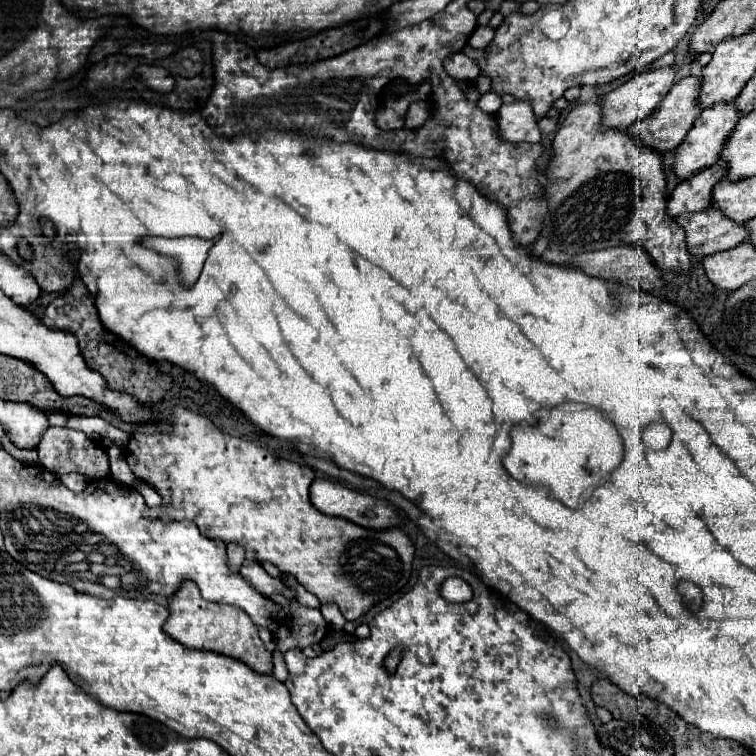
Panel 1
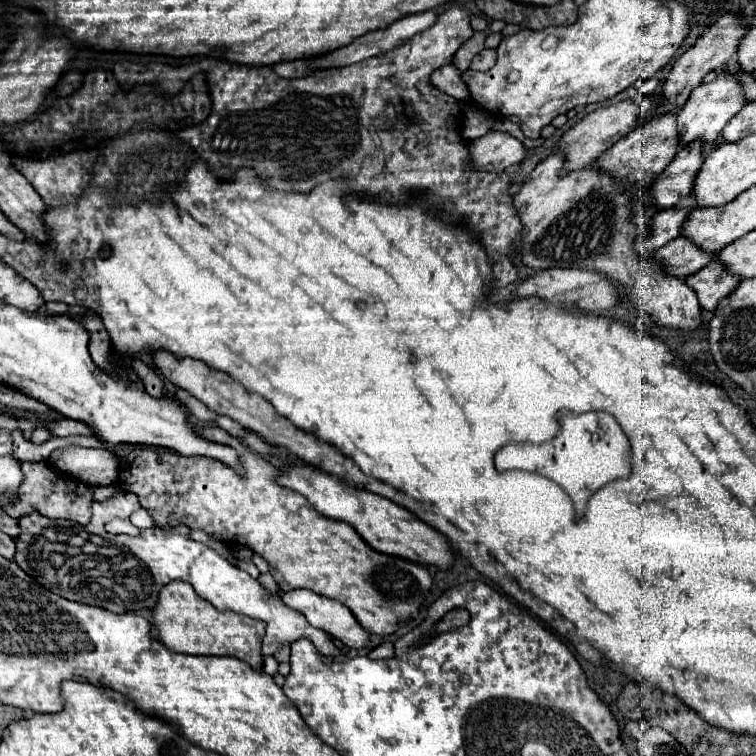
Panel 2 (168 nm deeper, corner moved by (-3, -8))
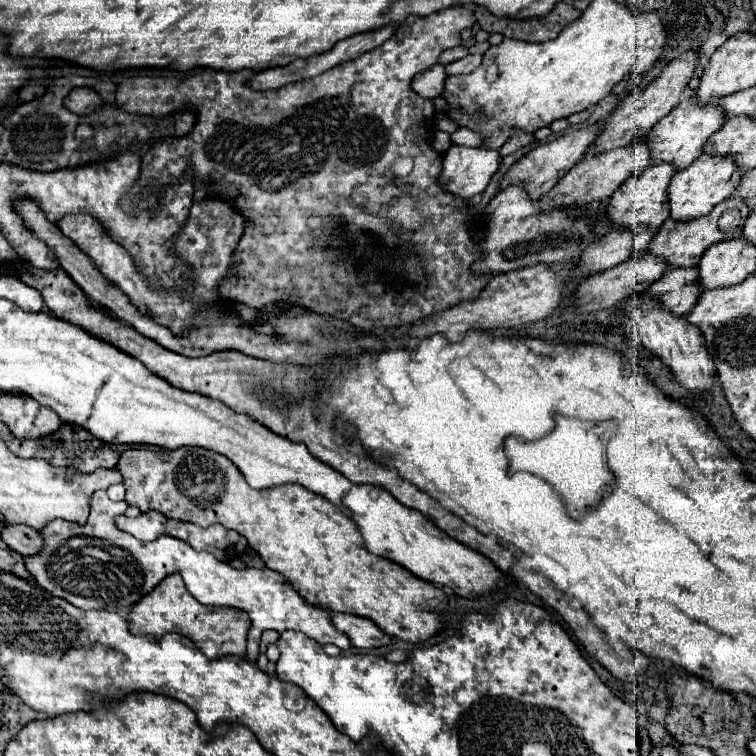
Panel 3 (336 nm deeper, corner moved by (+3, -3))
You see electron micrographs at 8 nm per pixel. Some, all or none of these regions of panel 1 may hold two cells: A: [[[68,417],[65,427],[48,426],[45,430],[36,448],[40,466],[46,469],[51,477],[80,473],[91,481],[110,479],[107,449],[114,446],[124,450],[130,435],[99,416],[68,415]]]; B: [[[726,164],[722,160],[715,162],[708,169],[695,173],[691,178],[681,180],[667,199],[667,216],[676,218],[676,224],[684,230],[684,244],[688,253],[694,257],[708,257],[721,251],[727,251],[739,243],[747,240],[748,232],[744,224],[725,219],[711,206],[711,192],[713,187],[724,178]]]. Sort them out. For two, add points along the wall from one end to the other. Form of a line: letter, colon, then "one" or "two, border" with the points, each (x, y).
A: two, border (66, 426), (80, 430), (106, 450)
B: two, border (709, 208), (682, 213), (676, 218)

